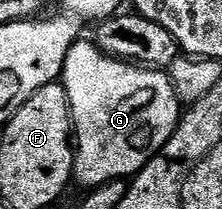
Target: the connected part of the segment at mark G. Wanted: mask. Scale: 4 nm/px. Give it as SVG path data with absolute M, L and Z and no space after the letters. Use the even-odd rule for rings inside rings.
M82 38L71 46L69 57L65 63L63 83L67 90L67 94L69 95L69 110L73 113L73 127L75 129L73 175L76 183L81 183L82 186L85 187L85 190L92 190L99 188L101 185L107 184L112 180L125 180L126 178L136 177L141 169L146 168L149 161L152 160L153 157L165 147L166 142L173 137L173 132L177 129L177 125L183 115L183 105L181 101L177 99L173 84L169 81L169 77L164 71L130 64L126 61L118 60L116 56L108 56L108 54L97 47L96 43L89 41L88 44L87 40L88 39Z

